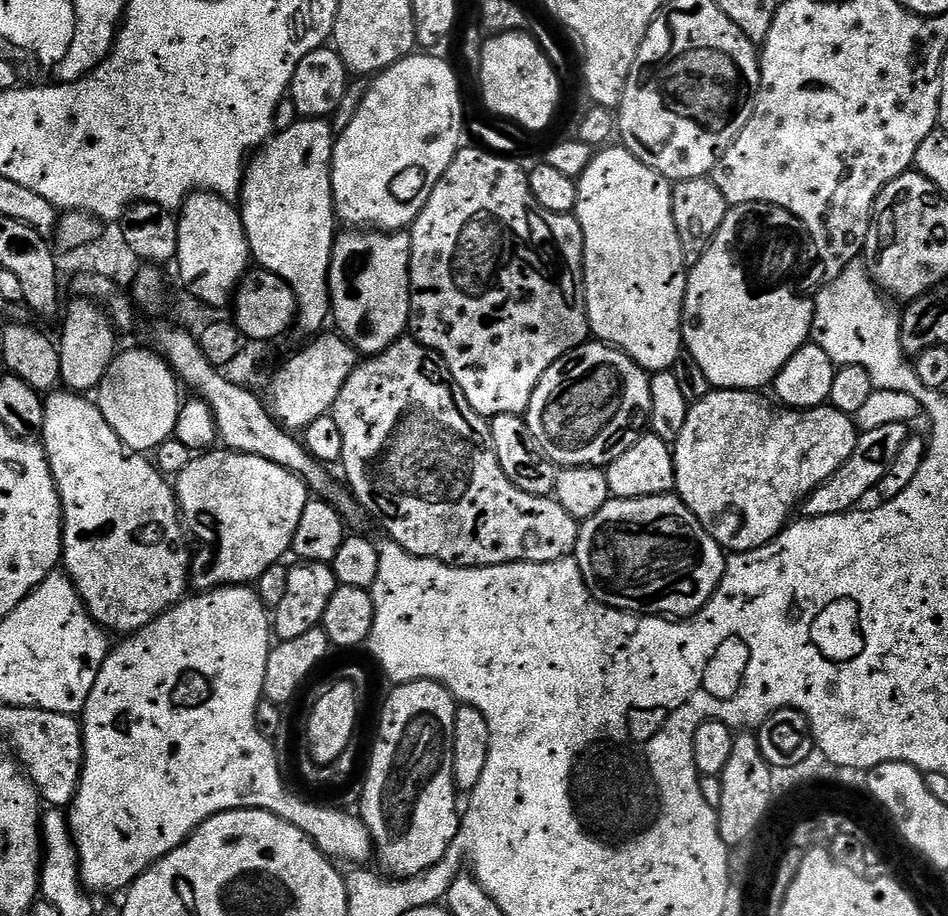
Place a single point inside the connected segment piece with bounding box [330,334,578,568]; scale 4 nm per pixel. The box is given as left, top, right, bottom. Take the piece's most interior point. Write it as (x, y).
(416, 455)

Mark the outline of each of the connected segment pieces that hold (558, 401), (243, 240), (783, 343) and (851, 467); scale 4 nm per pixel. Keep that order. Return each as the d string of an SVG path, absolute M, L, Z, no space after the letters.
M585 342L572 352L567 352L538 382L530 398L526 419L530 434L534 434L536 444L546 459L561 469L565 468L599 468L613 464L634 442L645 435L650 424L652 407L650 406L649 373L638 367L631 358L603 342Z
M194 192L178 209L177 219L177 252L175 266L180 267L180 285L204 304L220 309L227 309L233 303L237 284L244 278L250 268L248 239L237 205L230 200L215 196L213 192Z
M732 220L722 222L712 245L691 265L688 289L684 295L684 313L680 319L680 335L687 355L688 352L692 355L693 362L712 383L713 389L757 390L767 384L769 387L782 366L794 358L800 347L809 343L814 303L807 295L801 300L792 300L792 296L784 296L784 300L780 300L780 296L772 296L772 300L752 300L752 296L744 292L744 276L740 276L740 268L732 264L732 232L736 232L736 228L732 228Z
M907 424L882 426L879 430L870 430L857 439L854 454L844 465L830 477L822 486L818 486L804 499L802 512L805 517L833 516L843 512L853 511L856 504L868 491L879 489L882 478L886 478L886 470L894 466L894 458L898 458L898 450L908 441L910 428Z

